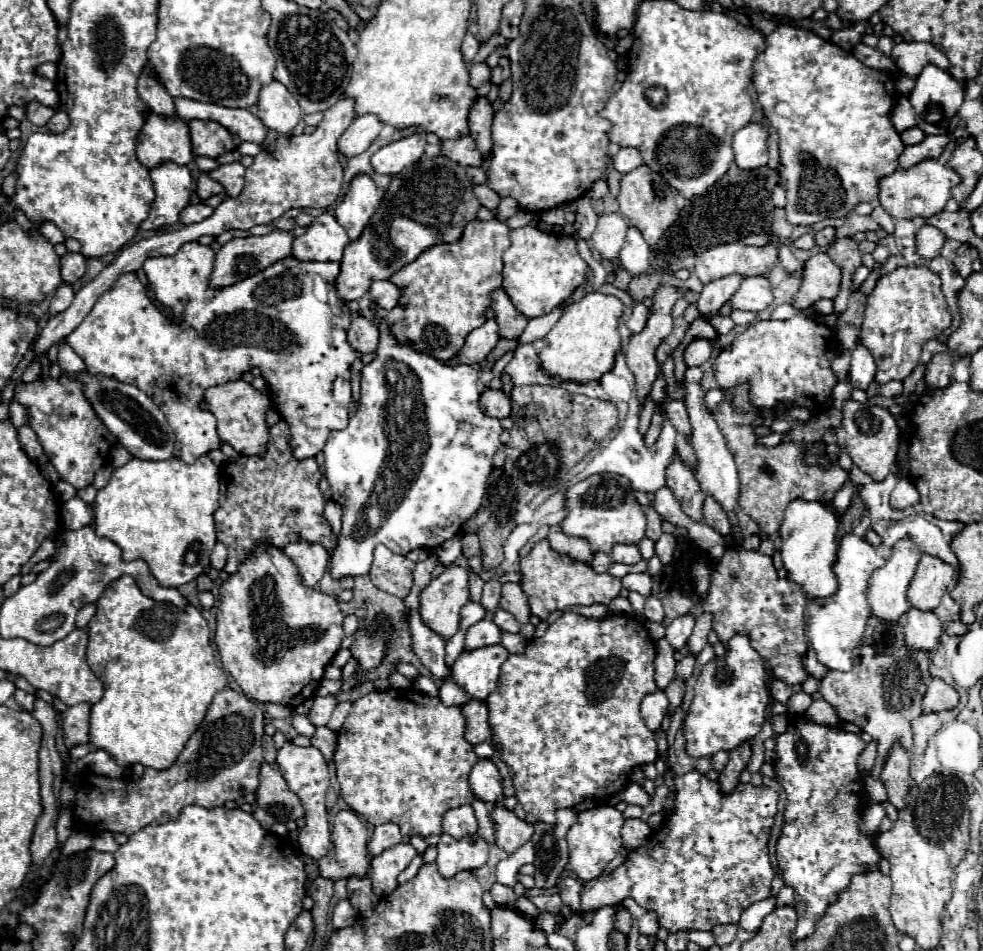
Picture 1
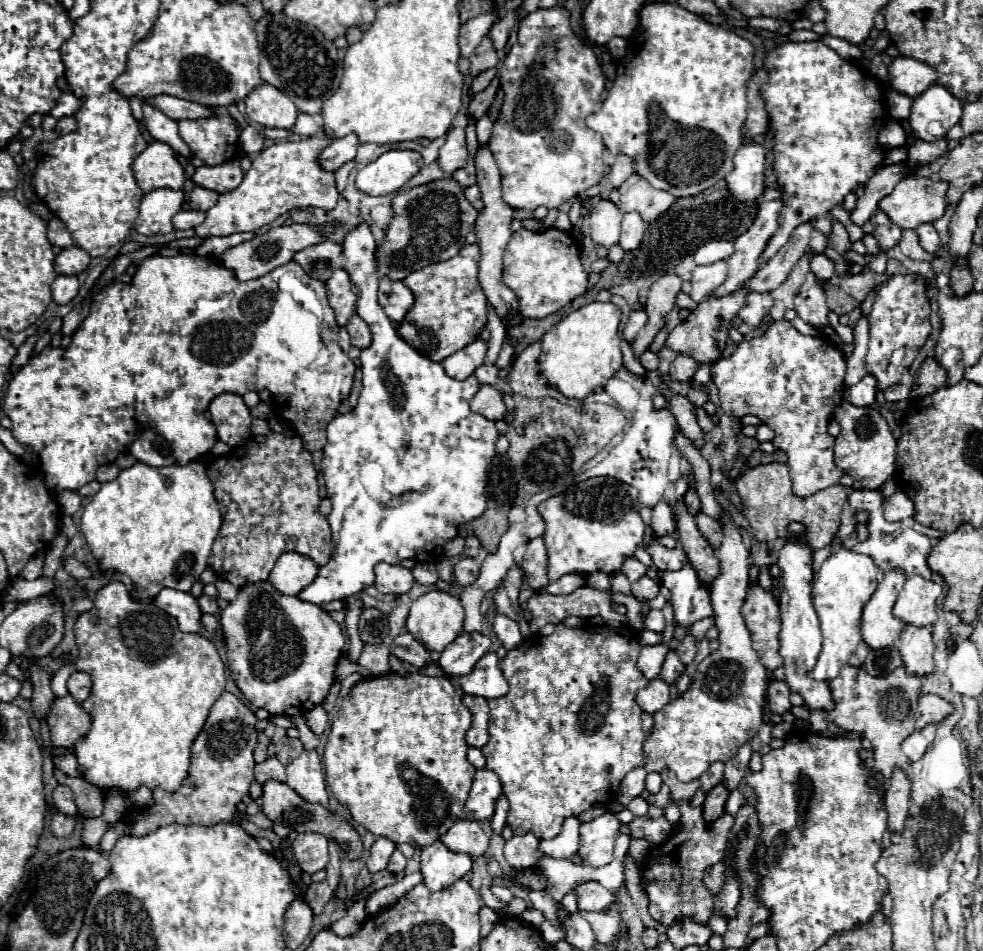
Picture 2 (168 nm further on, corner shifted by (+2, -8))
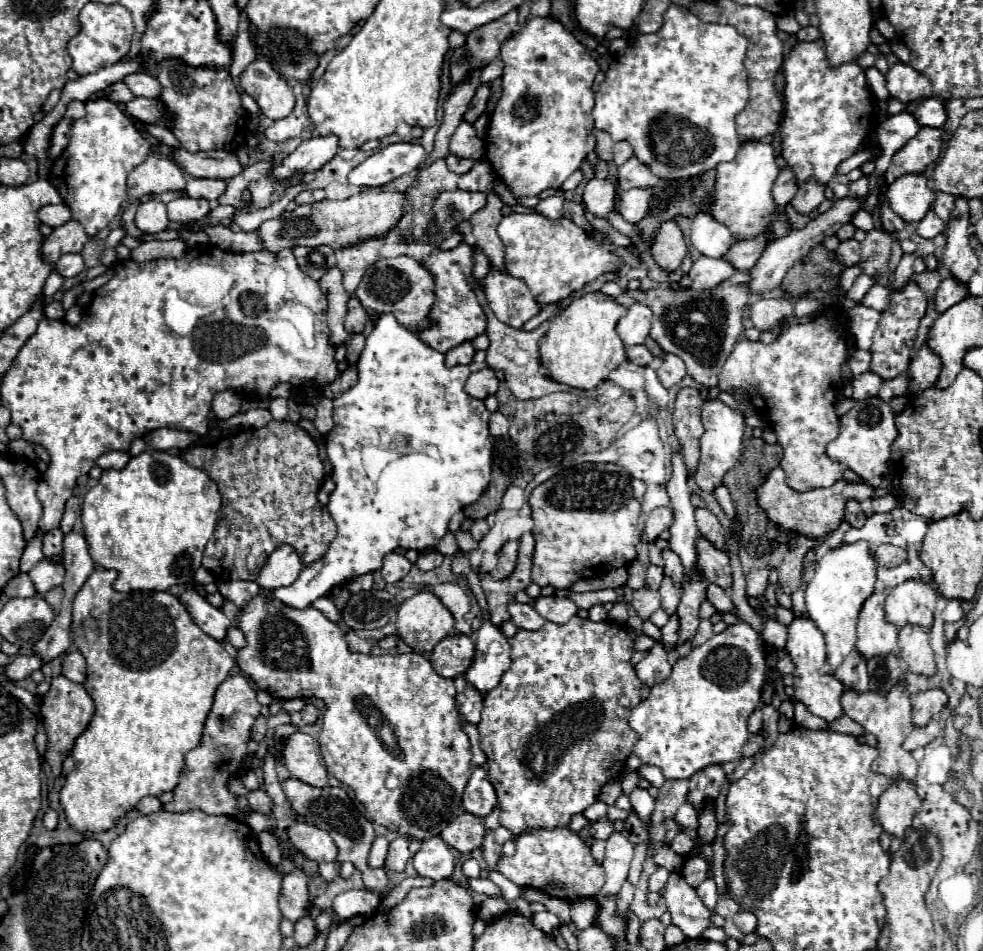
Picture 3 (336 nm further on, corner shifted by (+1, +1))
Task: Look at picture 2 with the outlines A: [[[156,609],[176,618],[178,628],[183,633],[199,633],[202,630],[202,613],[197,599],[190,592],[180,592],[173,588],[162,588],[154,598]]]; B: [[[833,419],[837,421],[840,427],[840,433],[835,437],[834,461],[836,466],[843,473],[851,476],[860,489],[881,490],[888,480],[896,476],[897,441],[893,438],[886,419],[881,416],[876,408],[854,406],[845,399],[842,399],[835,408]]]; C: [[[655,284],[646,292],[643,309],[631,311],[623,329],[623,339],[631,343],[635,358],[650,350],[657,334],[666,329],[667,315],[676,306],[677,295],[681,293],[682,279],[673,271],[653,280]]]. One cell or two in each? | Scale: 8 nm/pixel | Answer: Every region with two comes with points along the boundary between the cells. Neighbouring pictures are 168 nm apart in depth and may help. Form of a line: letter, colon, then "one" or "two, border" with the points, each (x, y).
A: one
B: one
C: two, border (643, 308), (647, 318), (632, 343)

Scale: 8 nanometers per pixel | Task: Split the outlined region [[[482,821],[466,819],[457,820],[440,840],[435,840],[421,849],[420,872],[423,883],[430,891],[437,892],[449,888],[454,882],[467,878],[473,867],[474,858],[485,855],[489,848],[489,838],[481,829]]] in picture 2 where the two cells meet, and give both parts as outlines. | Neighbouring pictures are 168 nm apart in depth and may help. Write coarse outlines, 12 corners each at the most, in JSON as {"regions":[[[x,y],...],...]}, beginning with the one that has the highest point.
{"regions":[[[457,820],[441,843],[452,852],[485,855],[482,821]],[[440,840],[421,849],[420,872],[430,891],[467,878],[473,856]]]}

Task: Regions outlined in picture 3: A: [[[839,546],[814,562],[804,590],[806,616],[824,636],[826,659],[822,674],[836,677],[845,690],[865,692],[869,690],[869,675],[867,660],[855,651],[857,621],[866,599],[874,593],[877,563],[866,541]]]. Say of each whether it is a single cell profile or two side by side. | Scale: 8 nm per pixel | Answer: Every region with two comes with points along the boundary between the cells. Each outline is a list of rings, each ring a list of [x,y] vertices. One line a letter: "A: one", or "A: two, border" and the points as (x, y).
A: two, border (854, 650), (833, 671), (833, 674)

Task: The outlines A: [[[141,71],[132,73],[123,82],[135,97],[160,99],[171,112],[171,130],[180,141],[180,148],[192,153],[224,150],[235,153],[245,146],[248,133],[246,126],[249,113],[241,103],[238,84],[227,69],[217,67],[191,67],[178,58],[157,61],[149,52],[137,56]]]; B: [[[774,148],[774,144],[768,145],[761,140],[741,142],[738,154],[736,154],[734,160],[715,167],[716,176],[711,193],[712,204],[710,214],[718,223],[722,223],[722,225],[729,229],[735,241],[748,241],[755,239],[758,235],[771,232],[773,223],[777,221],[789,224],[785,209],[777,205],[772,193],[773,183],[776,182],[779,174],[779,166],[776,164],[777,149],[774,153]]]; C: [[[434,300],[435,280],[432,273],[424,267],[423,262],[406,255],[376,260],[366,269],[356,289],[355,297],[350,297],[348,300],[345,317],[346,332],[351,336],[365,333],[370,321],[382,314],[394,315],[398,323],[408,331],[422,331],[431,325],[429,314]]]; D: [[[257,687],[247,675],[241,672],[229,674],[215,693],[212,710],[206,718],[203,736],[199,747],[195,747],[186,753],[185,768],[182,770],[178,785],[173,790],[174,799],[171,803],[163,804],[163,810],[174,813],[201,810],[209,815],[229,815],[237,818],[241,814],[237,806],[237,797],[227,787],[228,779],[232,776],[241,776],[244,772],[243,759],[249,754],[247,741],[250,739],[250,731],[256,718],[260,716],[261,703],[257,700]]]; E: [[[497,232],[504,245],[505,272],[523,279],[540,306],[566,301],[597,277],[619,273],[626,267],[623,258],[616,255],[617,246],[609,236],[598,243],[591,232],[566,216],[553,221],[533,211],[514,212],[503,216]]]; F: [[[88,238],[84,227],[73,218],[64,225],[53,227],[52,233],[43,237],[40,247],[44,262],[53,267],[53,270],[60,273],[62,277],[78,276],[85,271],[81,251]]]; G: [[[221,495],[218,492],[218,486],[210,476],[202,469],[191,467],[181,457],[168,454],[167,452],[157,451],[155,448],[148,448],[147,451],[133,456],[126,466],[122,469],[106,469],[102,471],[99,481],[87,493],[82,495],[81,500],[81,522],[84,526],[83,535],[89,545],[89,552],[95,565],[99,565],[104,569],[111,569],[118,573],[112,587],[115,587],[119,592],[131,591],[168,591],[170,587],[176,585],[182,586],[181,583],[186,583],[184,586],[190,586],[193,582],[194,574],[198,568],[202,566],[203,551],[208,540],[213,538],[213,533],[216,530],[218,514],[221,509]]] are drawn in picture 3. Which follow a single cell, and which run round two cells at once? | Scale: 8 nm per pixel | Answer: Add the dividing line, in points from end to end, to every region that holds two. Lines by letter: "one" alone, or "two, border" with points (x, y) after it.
A: two, border (142, 69), (159, 83), (161, 87), (159, 97)
B: one
C: two, border (355, 295), (363, 308), (370, 320)
D: one
E: one
F: two, border (80, 253), (71, 252), (63, 254), (56, 261), (54, 267)
G: one

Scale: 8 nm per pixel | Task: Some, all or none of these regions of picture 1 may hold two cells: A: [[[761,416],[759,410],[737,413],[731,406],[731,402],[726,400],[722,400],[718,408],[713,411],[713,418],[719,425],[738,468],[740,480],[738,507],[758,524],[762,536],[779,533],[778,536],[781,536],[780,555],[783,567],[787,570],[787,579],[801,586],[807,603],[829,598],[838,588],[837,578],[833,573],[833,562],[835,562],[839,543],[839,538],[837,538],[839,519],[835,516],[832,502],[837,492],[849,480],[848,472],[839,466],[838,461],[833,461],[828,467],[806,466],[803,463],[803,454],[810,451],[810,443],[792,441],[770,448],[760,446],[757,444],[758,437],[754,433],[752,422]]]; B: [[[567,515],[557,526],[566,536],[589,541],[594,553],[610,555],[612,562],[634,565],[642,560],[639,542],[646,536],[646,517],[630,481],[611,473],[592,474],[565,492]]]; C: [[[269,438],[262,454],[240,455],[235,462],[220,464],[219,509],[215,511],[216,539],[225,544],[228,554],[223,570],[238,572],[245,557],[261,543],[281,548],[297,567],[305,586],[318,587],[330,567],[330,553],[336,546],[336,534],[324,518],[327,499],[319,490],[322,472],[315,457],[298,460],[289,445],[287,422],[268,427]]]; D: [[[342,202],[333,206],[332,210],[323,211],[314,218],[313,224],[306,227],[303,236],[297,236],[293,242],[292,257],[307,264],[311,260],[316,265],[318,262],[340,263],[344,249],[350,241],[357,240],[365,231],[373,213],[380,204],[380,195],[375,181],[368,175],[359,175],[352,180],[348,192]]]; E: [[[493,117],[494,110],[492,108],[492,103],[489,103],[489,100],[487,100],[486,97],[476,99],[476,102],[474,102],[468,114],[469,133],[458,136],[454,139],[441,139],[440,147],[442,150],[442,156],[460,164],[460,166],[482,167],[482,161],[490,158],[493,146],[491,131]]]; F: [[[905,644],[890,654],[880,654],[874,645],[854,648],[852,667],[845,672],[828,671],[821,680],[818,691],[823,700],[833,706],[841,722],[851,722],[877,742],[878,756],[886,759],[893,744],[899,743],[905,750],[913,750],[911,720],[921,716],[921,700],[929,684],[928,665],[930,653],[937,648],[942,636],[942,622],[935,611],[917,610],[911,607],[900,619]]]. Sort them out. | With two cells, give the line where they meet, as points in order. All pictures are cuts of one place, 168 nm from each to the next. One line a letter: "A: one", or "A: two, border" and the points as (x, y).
A: two, border (831, 505), (820, 501), (793, 499), (784, 509), (778, 531)
B: two, border (637, 544), (618, 543), (611, 550), (611, 554)
C: two, border (282, 549), (289, 542), (309, 541), (320, 543), (330, 552)
D: two, border (332, 209), (336, 221), (344, 229), (350, 240)
E: two, border (468, 133), (476, 145), (482, 160)
F: two, border (903, 645), (910, 650), (930, 652)

